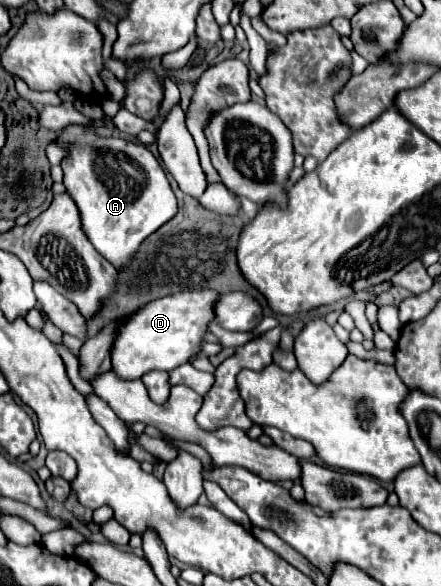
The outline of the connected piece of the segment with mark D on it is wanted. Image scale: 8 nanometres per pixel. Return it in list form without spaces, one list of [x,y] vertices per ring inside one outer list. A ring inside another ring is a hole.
[[[185,290],[151,300],[135,310],[135,314],[127,314],[123,326],[119,326],[119,338],[111,346],[111,370],[119,378],[135,380],[151,370],[169,372],[191,360],[199,350],[207,322],[213,320],[213,304],[217,298],[219,294],[213,290]]]

